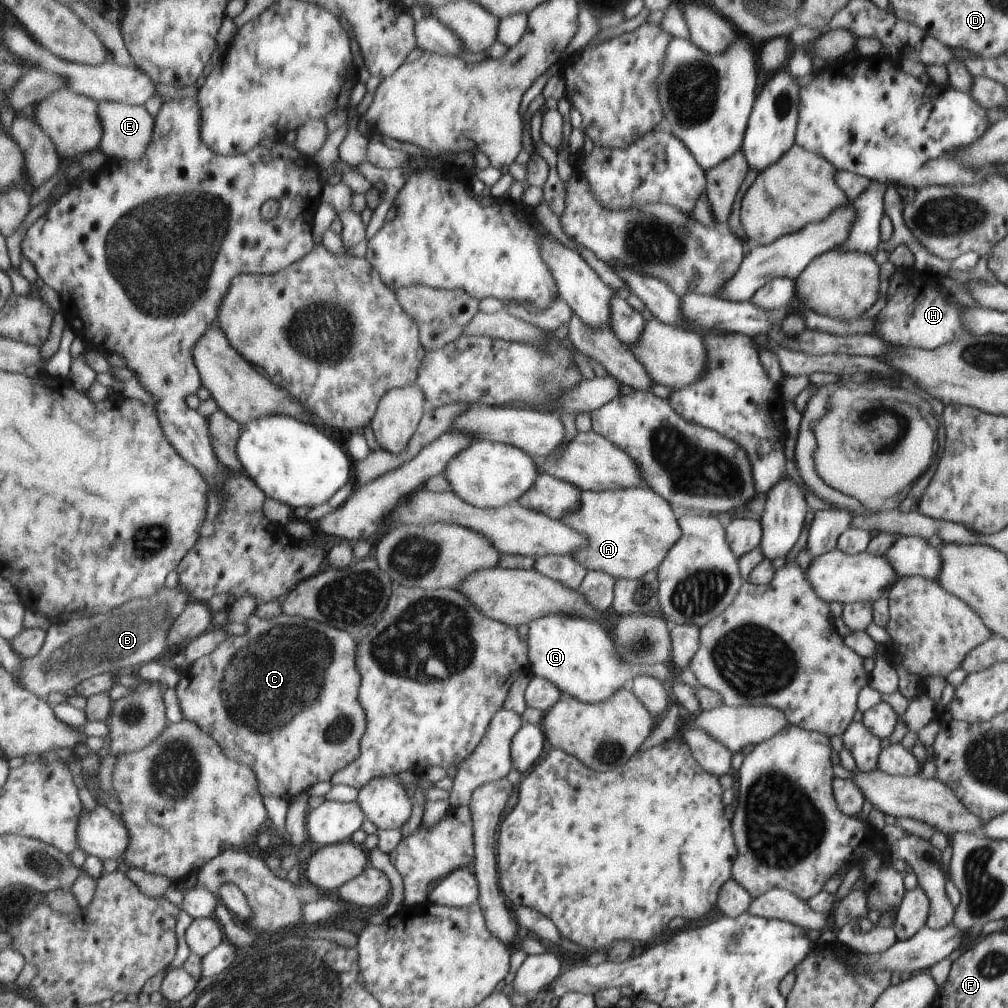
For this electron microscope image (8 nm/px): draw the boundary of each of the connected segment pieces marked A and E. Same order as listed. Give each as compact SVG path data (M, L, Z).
M647 486L624 490L582 491L578 510L566 514L561 520L566 522L566 526L573 527L588 538L588 546L571 558L582 564L586 571L600 570L614 576L615 580L635 580L645 577L651 571L657 571L658 566L665 561L668 550L682 536L670 504Z
M100 101L100 118L104 124L104 142L101 151L111 160L142 160L157 134L157 119L147 106L127 103Z

